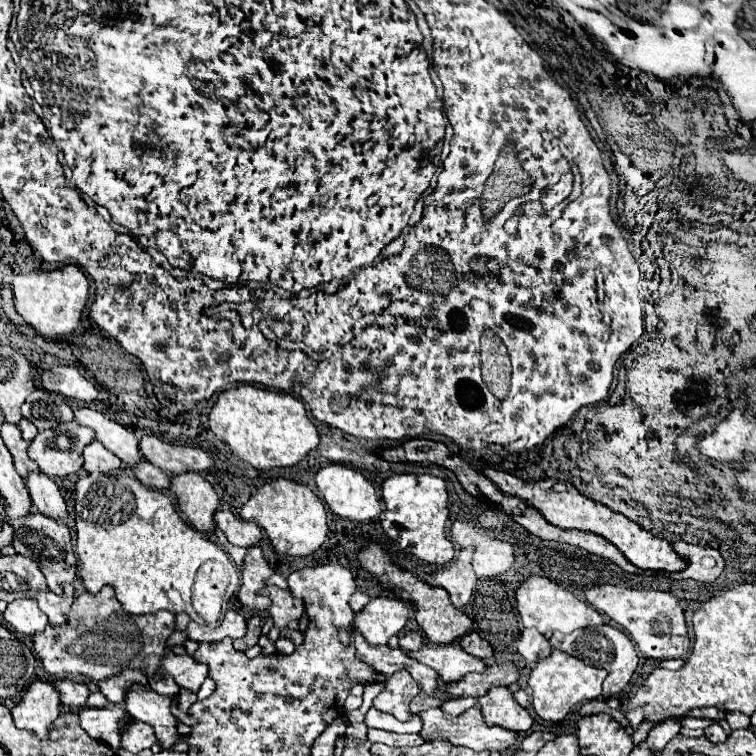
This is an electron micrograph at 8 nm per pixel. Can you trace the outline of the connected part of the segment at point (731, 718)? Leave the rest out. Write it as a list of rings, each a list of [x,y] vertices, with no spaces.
[[[732,711],[732,713],[726,713],[726,721],[730,725],[730,729],[744,729],[744,727],[750,727],[750,717],[748,715],[742,715],[738,711]]]

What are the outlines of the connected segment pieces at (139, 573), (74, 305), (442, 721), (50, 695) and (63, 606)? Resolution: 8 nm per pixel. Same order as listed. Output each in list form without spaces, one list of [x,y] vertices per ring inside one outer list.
[[[124,473],[116,477],[82,475],[76,481],[74,501],[78,533],[78,543],[74,551],[78,555],[80,579],[90,593],[98,593],[104,585],[112,585],[116,589],[118,601],[128,613],[146,615],[166,609],[172,613],[188,613],[192,621],[202,623],[202,619],[194,611],[194,605],[190,603],[190,587],[194,587],[194,573],[206,559],[220,559],[220,555],[226,553],[208,535],[202,537],[200,531],[190,527],[190,523],[180,517],[176,503],[166,493],[144,487],[136,477]]]
[[[66,265],[66,267],[54,269],[54,271],[18,275],[12,283],[12,291],[14,291],[16,311],[38,333],[68,337],[68,335],[74,335],[74,331],[80,327],[82,311],[84,311],[84,307],[88,303],[88,295],[90,295],[90,283],[78,267]]]
[[[432,707],[428,711],[422,711],[420,713],[420,719],[422,719],[422,731],[420,731],[420,737],[426,739],[426,741],[432,741],[432,739],[446,739],[450,741],[452,745],[462,745],[462,747],[470,747],[474,751],[482,751],[482,749],[488,749],[488,751],[504,751],[508,747],[514,745],[516,741],[516,733],[514,731],[506,731],[502,727],[494,727],[494,725],[488,725],[482,717],[482,711],[480,707],[472,707],[468,711],[464,711],[462,715],[454,717],[454,715],[448,715],[444,713],[442,707]]]
[[[34,681],[26,695],[12,707],[18,729],[32,731],[38,739],[48,737],[48,729],[60,715],[60,693],[52,683]]]
[[[52,591],[48,593],[42,593],[42,595],[36,595],[36,601],[40,605],[40,609],[48,615],[50,619],[50,625],[52,627],[58,627],[58,625],[64,625],[66,623],[66,615],[70,613],[72,609],[72,603],[74,603],[74,595],[56,595]]]

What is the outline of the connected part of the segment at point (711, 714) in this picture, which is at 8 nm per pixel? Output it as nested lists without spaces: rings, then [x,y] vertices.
[[[715,707],[708,708],[696,708],[688,714],[691,717],[699,717],[704,719],[709,719],[713,722],[719,722],[725,719],[725,712]]]

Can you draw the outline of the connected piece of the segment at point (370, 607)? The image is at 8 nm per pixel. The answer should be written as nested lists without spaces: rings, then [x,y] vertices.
[[[396,597],[372,599],[354,619],[354,629],[370,645],[386,645],[390,637],[398,635],[408,621],[406,605]]]

